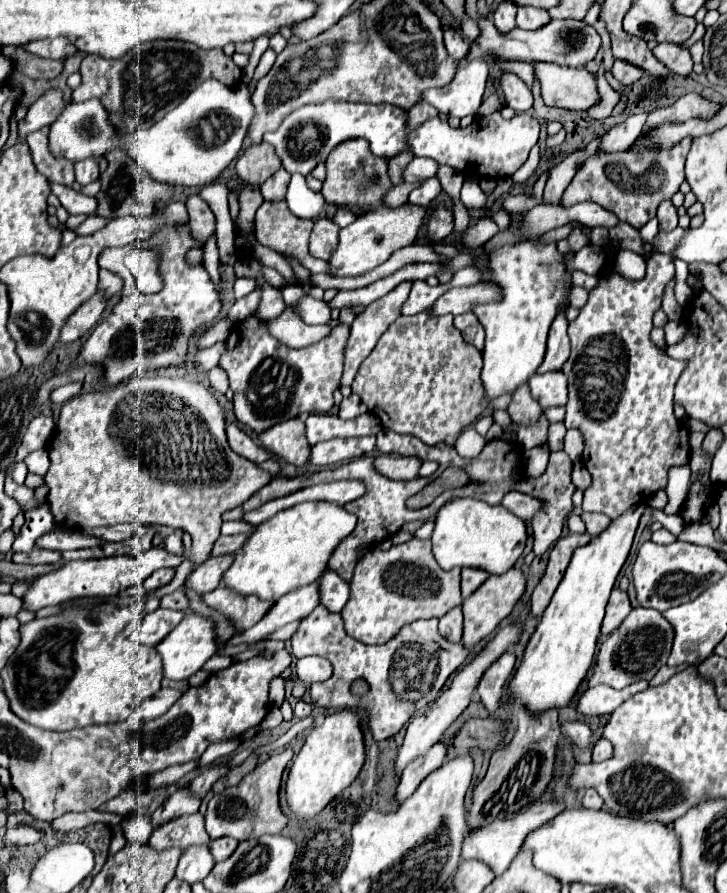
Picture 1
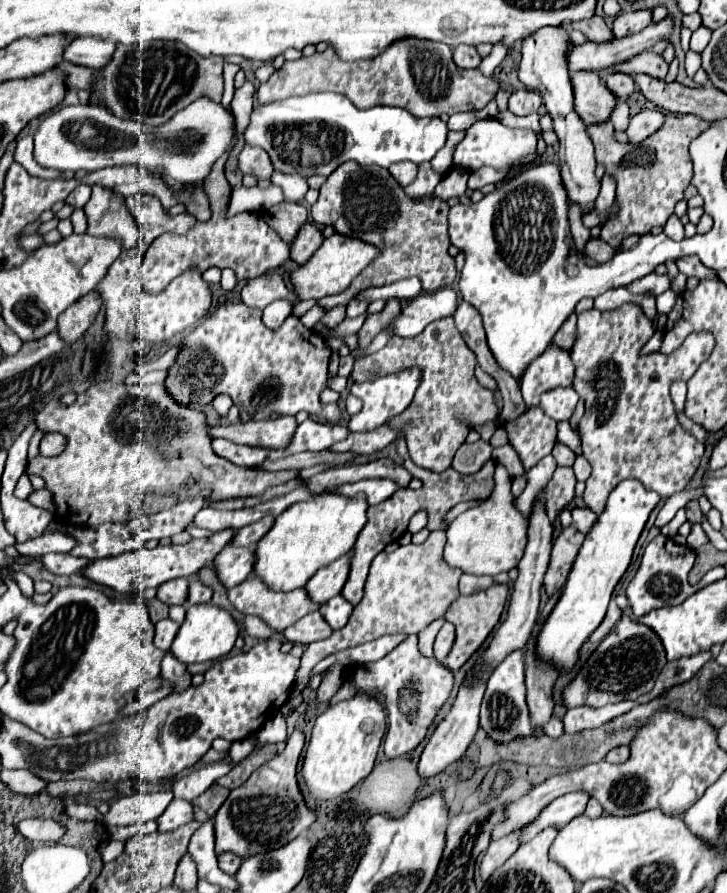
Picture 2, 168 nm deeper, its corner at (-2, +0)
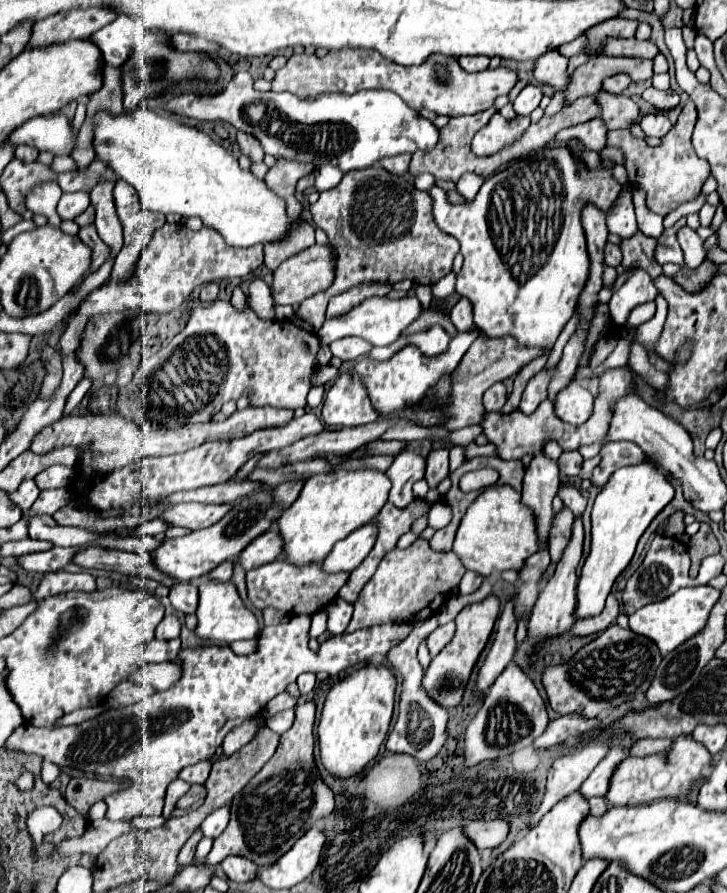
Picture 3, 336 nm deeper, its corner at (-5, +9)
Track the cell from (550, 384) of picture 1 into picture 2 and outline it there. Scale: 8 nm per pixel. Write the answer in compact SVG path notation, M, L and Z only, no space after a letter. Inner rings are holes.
M552 388L550 392L542 392L540 408L556 422L570 420L574 408L578 404L578 392L574 388Z

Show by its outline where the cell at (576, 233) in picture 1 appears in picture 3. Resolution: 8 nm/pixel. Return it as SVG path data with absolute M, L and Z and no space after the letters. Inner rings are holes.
M607 243L607 247L605 247L605 259L609 261L607 265L617 267L621 263L621 249L617 245L613 245L613 243Z

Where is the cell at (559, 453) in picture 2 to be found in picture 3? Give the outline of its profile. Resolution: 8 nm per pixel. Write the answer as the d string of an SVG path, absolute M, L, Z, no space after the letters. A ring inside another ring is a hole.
M569 451L559 457L559 469L567 477L581 475L581 465L583 465L583 457L579 455L579 451Z

